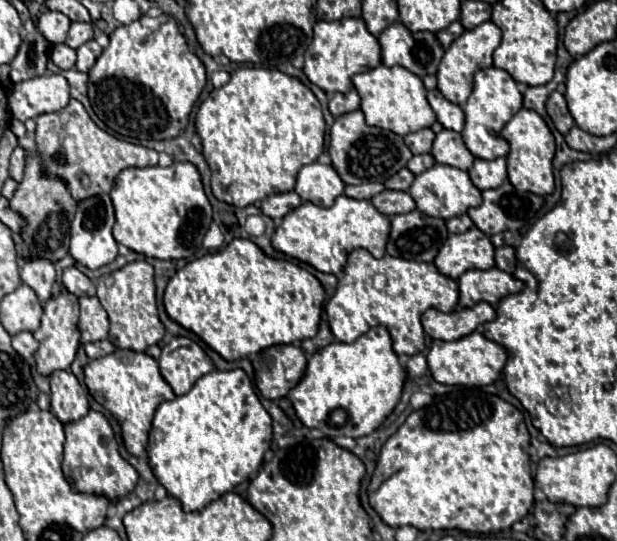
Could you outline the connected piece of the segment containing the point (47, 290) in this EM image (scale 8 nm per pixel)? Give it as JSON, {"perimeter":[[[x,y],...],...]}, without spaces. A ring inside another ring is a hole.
{"perimeter":[[[34,259],[34,261],[24,263],[20,279],[24,285],[34,289],[38,301],[44,305],[52,297],[56,271],[52,263],[46,263],[46,259]]]}

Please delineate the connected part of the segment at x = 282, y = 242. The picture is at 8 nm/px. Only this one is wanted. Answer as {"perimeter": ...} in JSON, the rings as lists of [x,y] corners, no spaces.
{"perimeter":[[[340,195],[328,209],[314,203],[302,203],[294,211],[290,211],[276,227],[272,247],[284,255],[312,265],[322,273],[338,275],[342,271],[342,263],[346,263],[346,255],[354,249],[366,249],[372,257],[380,259],[384,255],[388,233],[388,217],[376,211],[370,201],[358,201]]]}

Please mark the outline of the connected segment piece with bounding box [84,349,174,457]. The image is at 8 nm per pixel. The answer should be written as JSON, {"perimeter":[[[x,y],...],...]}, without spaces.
{"perimeter":[[[116,349],[114,353],[110,353],[106,357],[92,359],[84,367],[84,383],[90,391],[90,395],[104,399],[102,405],[120,423],[122,439],[124,439],[128,453],[132,453],[136,457],[144,457],[148,431],[150,431],[152,417],[154,417],[158,405],[174,399],[170,385],[162,379],[162,375],[158,371],[158,363],[146,353]]]}

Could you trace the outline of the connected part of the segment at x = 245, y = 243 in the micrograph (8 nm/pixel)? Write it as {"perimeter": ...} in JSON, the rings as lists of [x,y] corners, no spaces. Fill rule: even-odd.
{"perimeter":[[[234,239],[218,253],[208,253],[182,267],[166,285],[164,309],[172,321],[196,333],[212,351],[226,361],[236,361],[272,345],[290,345],[316,335],[324,303],[318,279],[286,259],[266,257],[250,239]]]}

